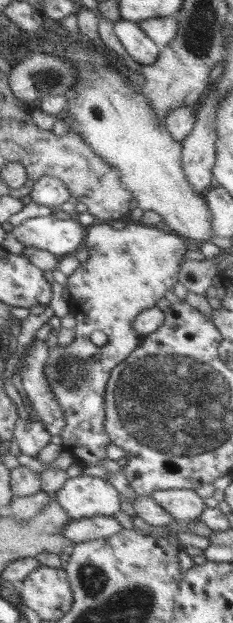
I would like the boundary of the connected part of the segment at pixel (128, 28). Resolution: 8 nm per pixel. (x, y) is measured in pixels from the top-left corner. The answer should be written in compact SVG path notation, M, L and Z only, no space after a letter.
M121 19L114 23L113 30L134 61L141 65L152 65L157 60L159 46L138 27L137 22Z

